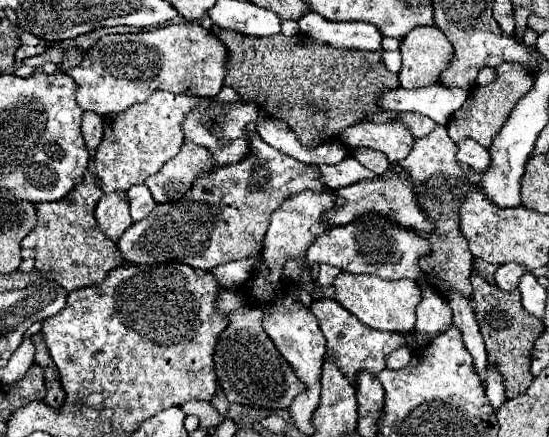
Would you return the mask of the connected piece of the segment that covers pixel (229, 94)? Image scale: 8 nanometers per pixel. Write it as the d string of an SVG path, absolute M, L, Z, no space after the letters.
M223 87L218 95L214 97L208 98L209 100L216 100L218 102L225 102L225 103L246 103L237 95L237 92L234 89L231 89L230 87Z

